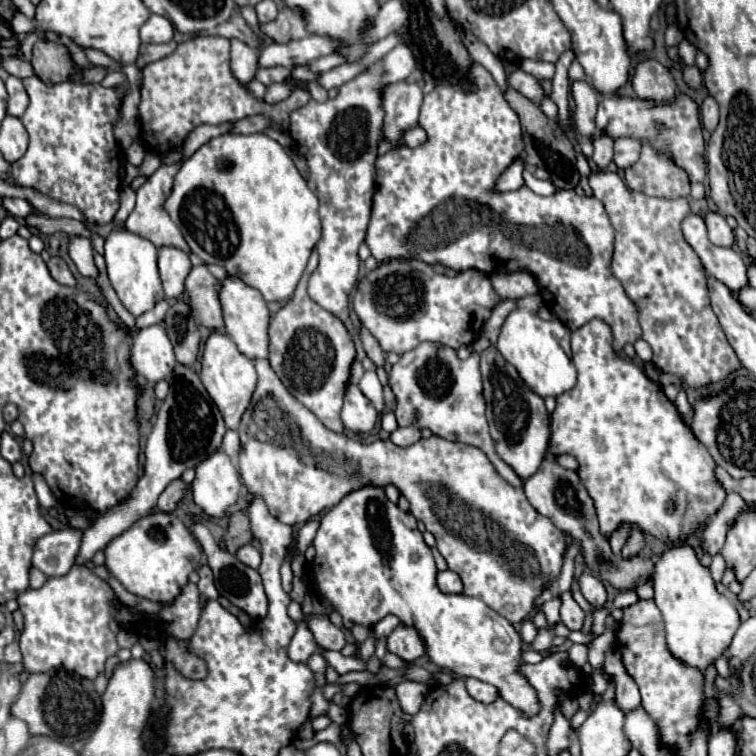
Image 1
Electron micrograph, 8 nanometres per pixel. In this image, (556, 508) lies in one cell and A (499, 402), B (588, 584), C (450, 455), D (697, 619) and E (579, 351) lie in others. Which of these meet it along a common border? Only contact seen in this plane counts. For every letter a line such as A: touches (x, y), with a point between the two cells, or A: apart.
A: touches (537, 469)
B: touches (596, 577)
C: touches (539, 512)
D: touches (654, 569)
E: touches (593, 502)

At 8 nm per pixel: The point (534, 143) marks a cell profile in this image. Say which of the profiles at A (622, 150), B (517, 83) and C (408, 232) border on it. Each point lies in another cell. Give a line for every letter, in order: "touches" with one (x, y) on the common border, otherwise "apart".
A: apart
B: touches (523, 95)
C: touches (519, 122)

